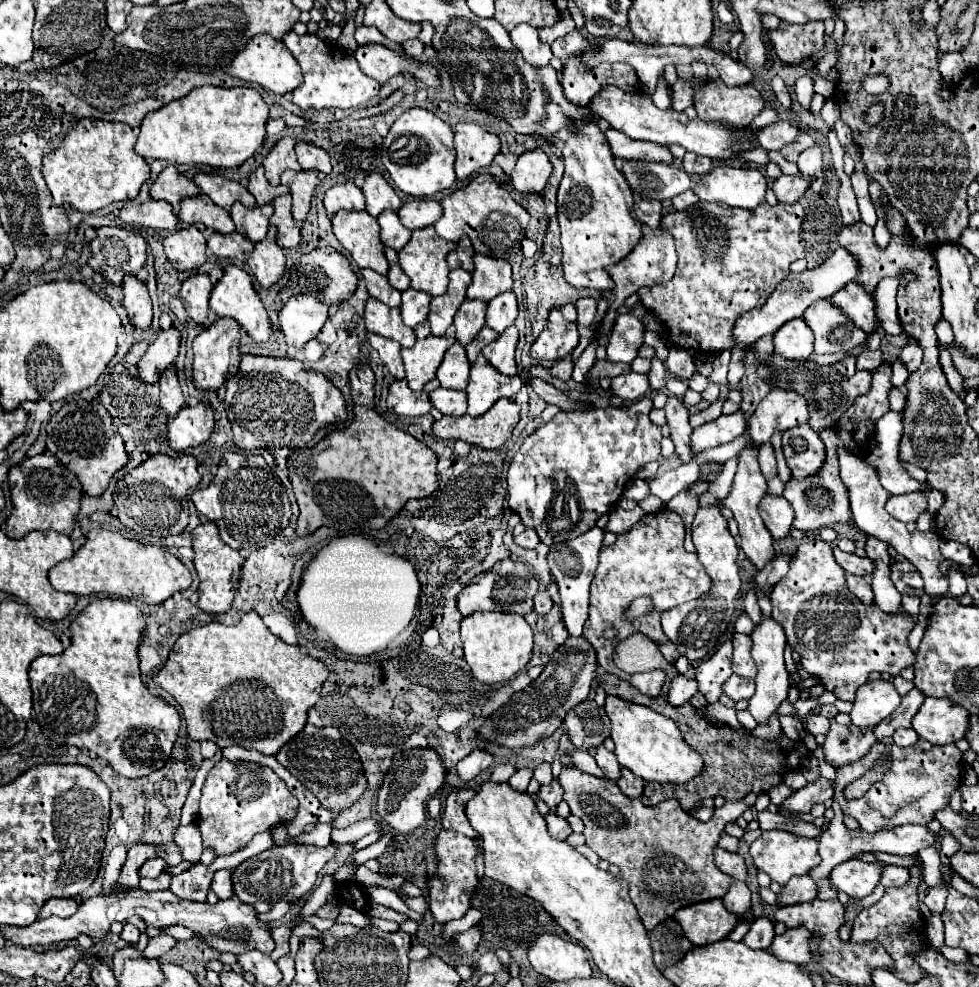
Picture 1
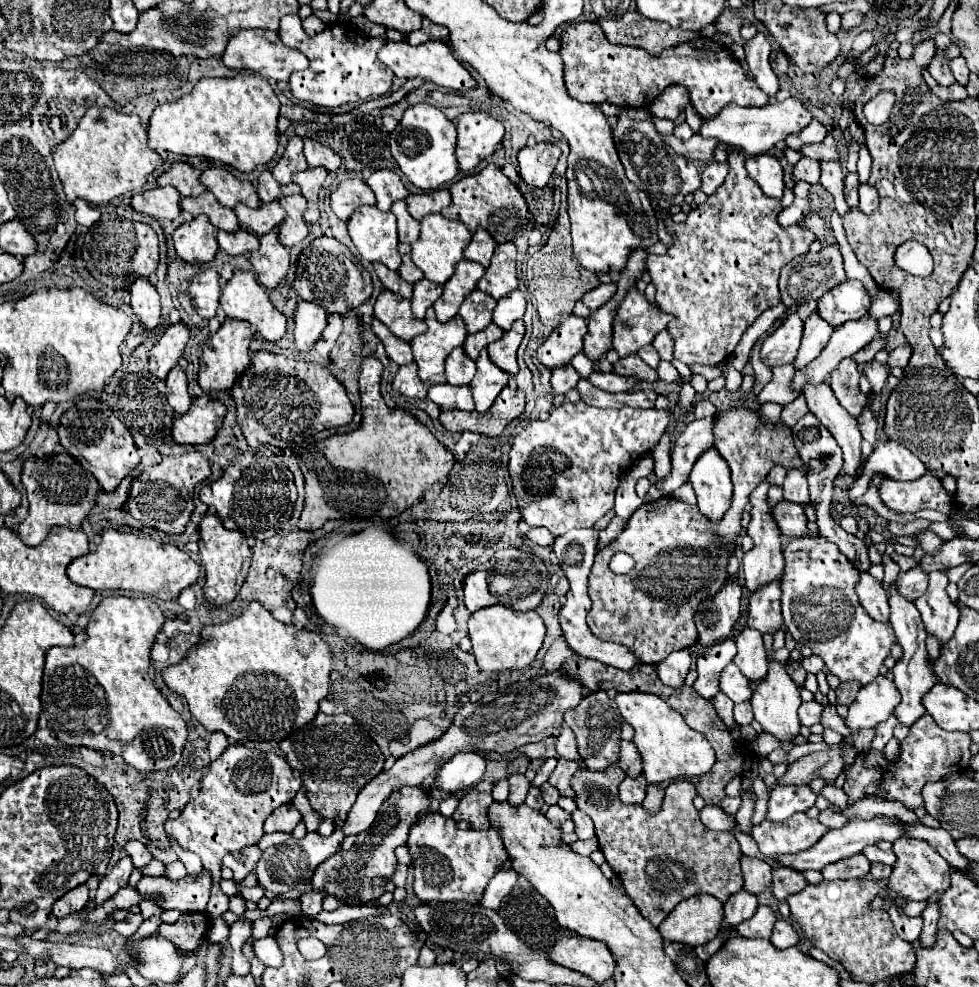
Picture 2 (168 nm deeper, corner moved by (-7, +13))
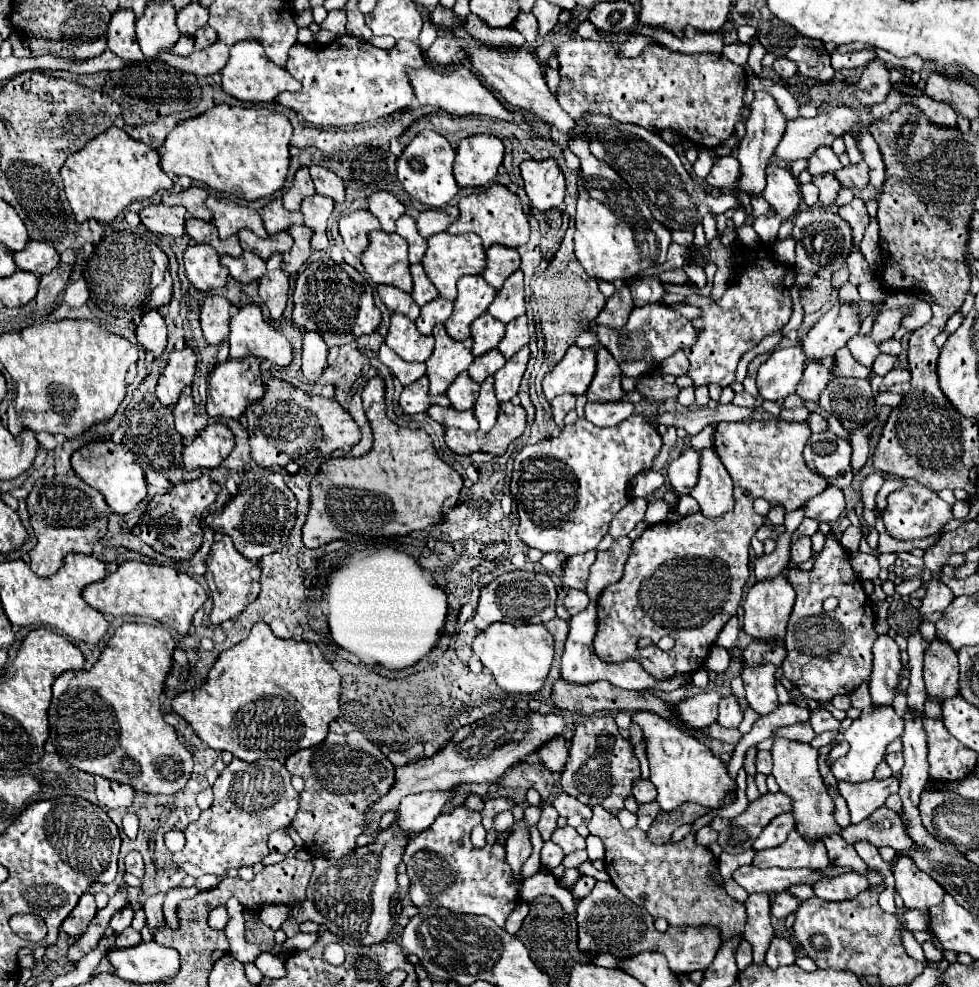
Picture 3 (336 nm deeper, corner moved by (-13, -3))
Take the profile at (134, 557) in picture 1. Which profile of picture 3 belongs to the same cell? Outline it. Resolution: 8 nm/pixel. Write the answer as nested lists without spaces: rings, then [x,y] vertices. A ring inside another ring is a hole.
[[[125,560],[117,566],[115,572],[111,572],[103,580],[89,584],[83,590],[83,598],[87,604],[91,604],[95,610],[103,614],[149,616],[159,620],[161,624],[175,628],[179,634],[187,634],[193,614],[207,600],[207,592],[193,576],[189,576],[187,572],[175,570],[173,566]]]

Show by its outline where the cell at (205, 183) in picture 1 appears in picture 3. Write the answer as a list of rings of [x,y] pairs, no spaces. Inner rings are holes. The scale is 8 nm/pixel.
[[[213,196],[207,198],[207,206],[213,212],[213,220],[217,224],[219,238],[227,238],[231,234],[237,234],[241,228],[249,228],[261,238],[267,236],[263,220],[261,220],[259,212],[253,208],[241,206],[229,198],[227,200],[215,200]]]

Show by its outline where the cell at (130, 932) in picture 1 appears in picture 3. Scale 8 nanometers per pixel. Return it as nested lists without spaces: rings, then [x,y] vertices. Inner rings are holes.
[[[125,928],[119,936],[117,936],[117,948],[131,948],[141,944],[141,934],[133,928]]]

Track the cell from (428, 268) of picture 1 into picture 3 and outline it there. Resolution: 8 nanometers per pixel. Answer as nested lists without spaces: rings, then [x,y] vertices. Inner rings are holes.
[[[439,232],[439,234],[433,234],[429,240],[427,240],[429,248],[421,260],[429,280],[433,282],[433,286],[437,288],[439,296],[445,298],[445,300],[455,300],[457,296],[457,280],[465,274],[481,274],[483,268],[485,268],[485,248],[483,248],[483,242],[477,234],[449,234],[449,232]]]

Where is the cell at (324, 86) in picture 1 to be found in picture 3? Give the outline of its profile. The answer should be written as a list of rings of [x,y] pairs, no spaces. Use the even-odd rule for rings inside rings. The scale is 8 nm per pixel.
[[[345,34],[317,52],[297,42],[289,50],[285,68],[293,78],[301,80],[303,88],[299,92],[283,92],[275,98],[275,102],[299,112],[307,122],[319,128],[363,124],[389,116],[397,110],[405,110],[415,102],[415,94],[405,76],[405,68],[419,66],[425,66],[421,48],[407,40],[397,42],[397,46],[391,50],[381,50],[371,42]]]

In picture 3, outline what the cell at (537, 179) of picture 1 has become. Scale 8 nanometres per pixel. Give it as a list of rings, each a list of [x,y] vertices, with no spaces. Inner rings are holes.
[[[553,158],[543,162],[525,160],[521,166],[521,178],[531,206],[537,210],[551,210],[563,202],[565,178],[559,164]]]

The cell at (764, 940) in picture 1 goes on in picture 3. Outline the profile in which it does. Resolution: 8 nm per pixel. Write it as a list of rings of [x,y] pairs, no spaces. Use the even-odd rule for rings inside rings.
[[[741,940],[739,948],[737,948],[737,966],[739,966],[739,970],[749,966],[751,962],[753,962],[753,948],[747,940]]]

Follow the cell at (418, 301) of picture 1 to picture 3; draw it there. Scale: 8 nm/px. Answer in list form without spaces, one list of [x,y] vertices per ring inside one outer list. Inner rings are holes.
[[[435,298],[429,304],[421,306],[421,316],[415,322],[417,328],[419,328],[419,332],[425,334],[425,336],[429,336],[435,324],[445,322],[451,316],[451,310],[453,310],[453,302],[443,300],[443,298]]]

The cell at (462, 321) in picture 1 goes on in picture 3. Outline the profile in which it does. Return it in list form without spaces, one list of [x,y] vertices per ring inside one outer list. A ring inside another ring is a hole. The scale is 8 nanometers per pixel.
[[[481,314],[471,324],[471,338],[473,338],[473,356],[481,356],[491,348],[497,348],[501,338],[505,336],[505,324],[495,320],[491,314]]]

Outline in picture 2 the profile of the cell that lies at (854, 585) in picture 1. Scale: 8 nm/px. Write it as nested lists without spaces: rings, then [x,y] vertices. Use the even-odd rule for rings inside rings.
[[[865,572],[859,580],[857,592],[863,608],[867,610],[867,614],[871,614],[873,620],[889,622],[889,602],[879,580],[875,580],[869,572]]]

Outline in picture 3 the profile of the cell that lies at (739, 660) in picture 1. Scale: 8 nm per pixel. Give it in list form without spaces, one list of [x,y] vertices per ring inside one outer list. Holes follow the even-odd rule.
[[[759,664],[757,668],[743,666],[741,678],[745,684],[747,702],[755,712],[765,716],[777,708],[775,666],[773,664]]]

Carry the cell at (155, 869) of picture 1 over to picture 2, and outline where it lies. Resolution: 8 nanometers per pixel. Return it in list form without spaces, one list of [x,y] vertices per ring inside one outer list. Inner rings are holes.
[[[129,840],[129,842],[123,846],[123,850],[127,852],[127,856],[131,858],[131,862],[133,862],[135,868],[143,868],[145,864],[151,862],[151,854],[147,852],[145,844],[141,844],[139,840]]]

